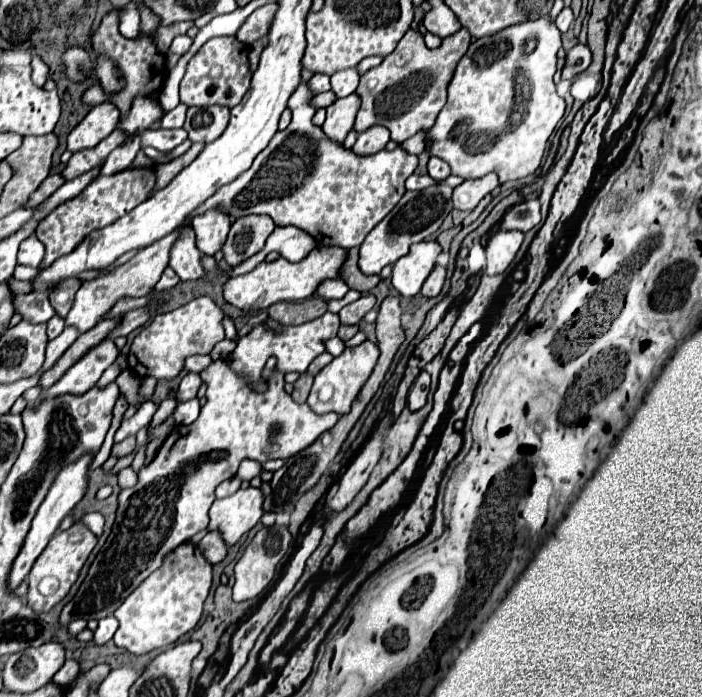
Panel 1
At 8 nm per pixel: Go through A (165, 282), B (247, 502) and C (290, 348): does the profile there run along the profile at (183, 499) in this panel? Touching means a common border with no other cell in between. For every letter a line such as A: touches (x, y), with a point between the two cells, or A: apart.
A: apart
B: touches (208, 514)
C: touches (261, 374)

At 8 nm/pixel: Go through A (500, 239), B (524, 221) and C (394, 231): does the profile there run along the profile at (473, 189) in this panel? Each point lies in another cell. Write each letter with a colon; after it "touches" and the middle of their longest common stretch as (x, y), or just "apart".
A: apart
B: apart
C: touches (451, 199)

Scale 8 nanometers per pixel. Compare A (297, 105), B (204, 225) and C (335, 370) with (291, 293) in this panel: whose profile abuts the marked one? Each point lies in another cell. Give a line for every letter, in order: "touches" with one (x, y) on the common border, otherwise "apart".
A: touches (332, 245)
B: apart
C: apart

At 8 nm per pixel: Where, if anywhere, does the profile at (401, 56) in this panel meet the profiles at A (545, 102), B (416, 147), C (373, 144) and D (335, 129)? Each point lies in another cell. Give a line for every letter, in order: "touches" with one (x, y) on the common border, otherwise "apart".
A: touches (446, 97)
B: touches (414, 135)
C: touches (381, 125)
D: touches (358, 109)

